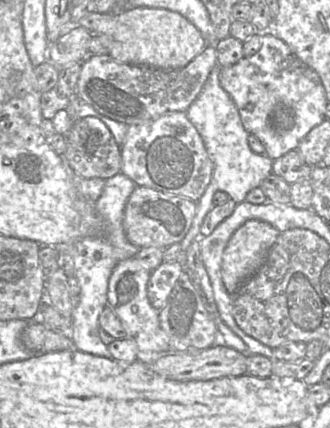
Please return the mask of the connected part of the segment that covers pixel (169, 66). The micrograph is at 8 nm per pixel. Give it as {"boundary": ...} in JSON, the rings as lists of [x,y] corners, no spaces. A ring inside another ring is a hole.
{"boundary":[[[136,7],[121,13],[101,14],[97,11],[84,16],[78,25],[92,35],[105,35],[110,39],[109,55],[125,64],[150,66],[164,70],[177,70],[185,67],[208,45],[201,32],[185,17],[175,11],[162,8]]]}

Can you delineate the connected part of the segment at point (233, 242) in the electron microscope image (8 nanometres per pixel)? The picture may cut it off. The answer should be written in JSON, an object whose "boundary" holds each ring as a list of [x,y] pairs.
{"boundary":[[[248,220],[231,237],[223,254],[222,281],[229,294],[264,264],[280,232],[269,223]]]}

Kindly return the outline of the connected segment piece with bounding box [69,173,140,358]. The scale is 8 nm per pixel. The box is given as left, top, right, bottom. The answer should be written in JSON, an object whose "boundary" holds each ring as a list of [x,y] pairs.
{"boundary":[[[123,173],[105,179],[103,192],[95,202],[95,209],[102,220],[102,233],[76,241],[71,249],[71,256],[74,258],[73,275],[80,284],[80,293],[77,298],[72,298],[72,327],[69,337],[73,342],[73,348],[99,357],[111,358],[108,346],[99,336],[99,316],[108,305],[109,278],[120,261],[134,257],[140,249],[128,241],[123,228],[125,206],[136,186]]]}

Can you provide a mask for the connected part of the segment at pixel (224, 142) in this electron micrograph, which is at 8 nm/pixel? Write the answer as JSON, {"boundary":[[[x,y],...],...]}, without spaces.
{"boundary":[[[215,65],[202,91],[187,109],[189,121],[200,134],[207,152],[214,164],[212,179],[202,197],[196,202],[196,215],[190,230],[180,242],[181,250],[185,253],[182,262],[179,262],[185,271],[185,256],[191,243],[201,236],[200,228],[206,215],[215,207],[213,196],[218,191],[227,193],[231,200],[237,204],[245,201],[247,194],[254,188],[258,188],[261,182],[272,173],[273,160],[266,154],[254,153],[249,144],[249,133],[245,130],[238,109],[230,95],[220,85],[220,65]]]}

